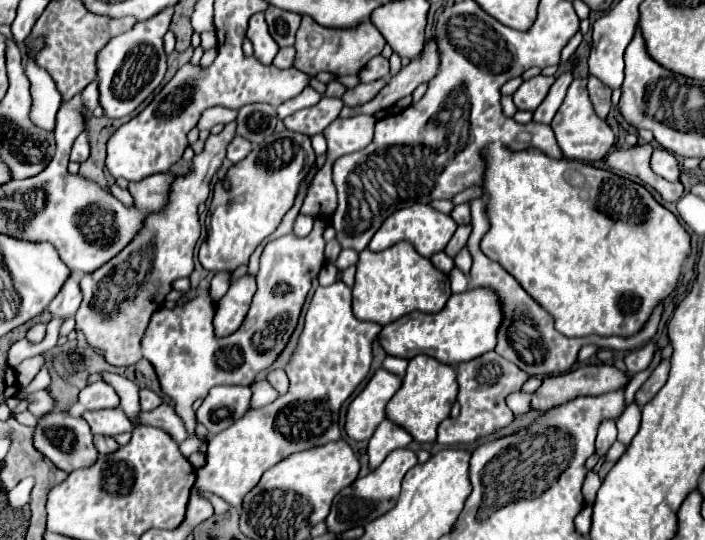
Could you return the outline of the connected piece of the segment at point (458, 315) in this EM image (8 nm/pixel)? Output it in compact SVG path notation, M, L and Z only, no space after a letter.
M474 288L462 294L452 294L448 304L436 314L410 312L392 324L384 326L380 332L380 344L386 354L400 358L414 358L418 354L428 354L444 364L460 364L472 360L498 344L498 328L502 326L504 310L500 306L500 296L492 288Z

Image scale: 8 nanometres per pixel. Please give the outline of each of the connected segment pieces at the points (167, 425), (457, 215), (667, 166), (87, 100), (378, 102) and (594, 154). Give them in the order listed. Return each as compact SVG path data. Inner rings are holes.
M162 404L152 412L142 412L140 416L142 424L150 424L150 426L160 426L162 430L166 430L176 442L184 442L188 438L188 430L184 428L184 420L176 414L174 406L170 404Z
M460 204L460 206L456 206L454 210L452 210L452 214L450 214L458 225L460 224L470 224L471 223L471 212L470 206L468 204Z
M656 148L656 150L654 150L654 154L652 154L652 170L654 170L658 176L670 180L670 182L680 180L680 174L682 174L676 156L674 156L672 152L664 150L664 148Z
M96 80L84 88L84 92L82 92L82 104L84 104L84 108L88 112L92 112L98 106L98 84L96 84Z
M428 40L426 48L422 52L420 58L412 60L408 66L402 66L400 74L396 74L392 80L388 80L388 84L382 88L382 92L370 100L368 104L356 106L356 108L344 108L342 112L370 112L376 114L380 110L388 110L392 108L400 98L412 94L420 84L426 84L432 80L432 76L436 76L436 72L440 70L440 52L438 52L438 44L436 40Z
M572 80L568 94L564 98L564 104L554 116L550 126L554 130L556 142L564 158L570 158L570 160L582 160L582 162L602 160L614 146L614 132L606 124L606 120L600 120L600 116L596 116L596 110L592 108L592 102L586 90L586 80Z

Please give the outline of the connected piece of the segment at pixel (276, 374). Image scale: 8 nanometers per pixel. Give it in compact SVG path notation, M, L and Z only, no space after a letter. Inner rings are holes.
M272 370L272 372L268 372L268 382L280 392L280 394L284 394L286 390L288 390L288 376L286 376L286 372L284 370Z

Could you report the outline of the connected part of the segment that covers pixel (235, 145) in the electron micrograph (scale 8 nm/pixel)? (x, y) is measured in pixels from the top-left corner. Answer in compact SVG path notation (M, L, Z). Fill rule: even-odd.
M234 136L226 148L226 158L230 162L240 162L250 150L252 150L252 144L248 140L244 140L242 136Z

